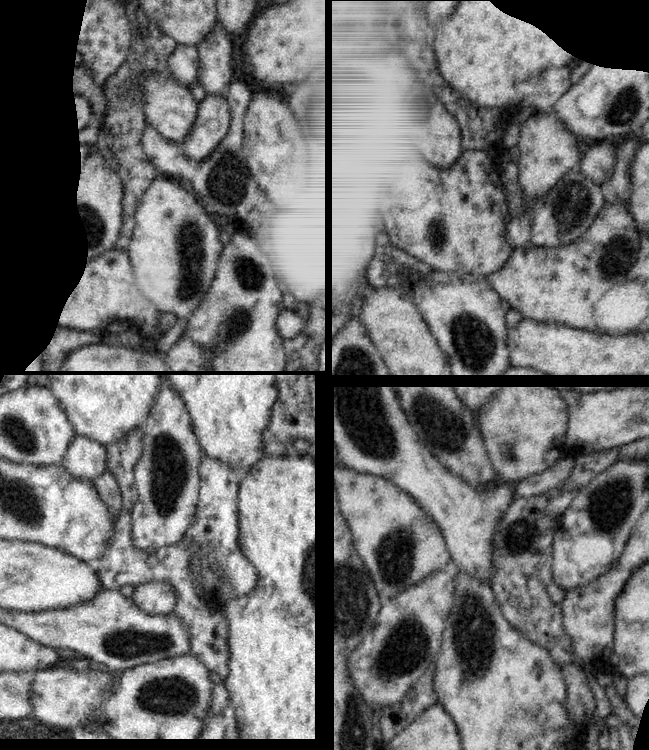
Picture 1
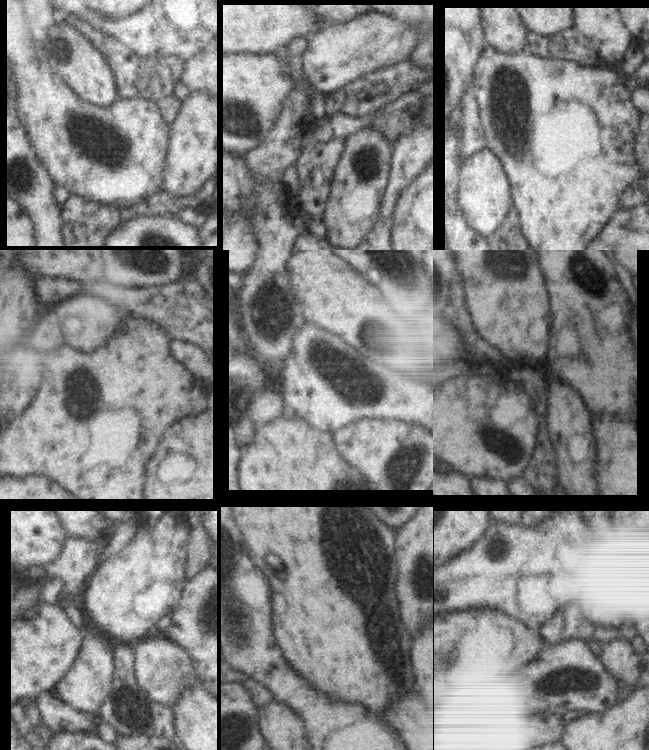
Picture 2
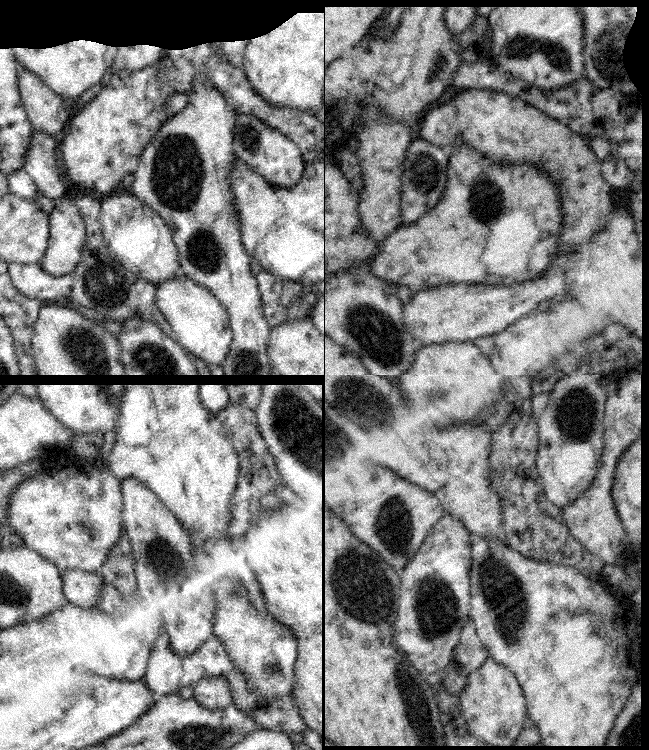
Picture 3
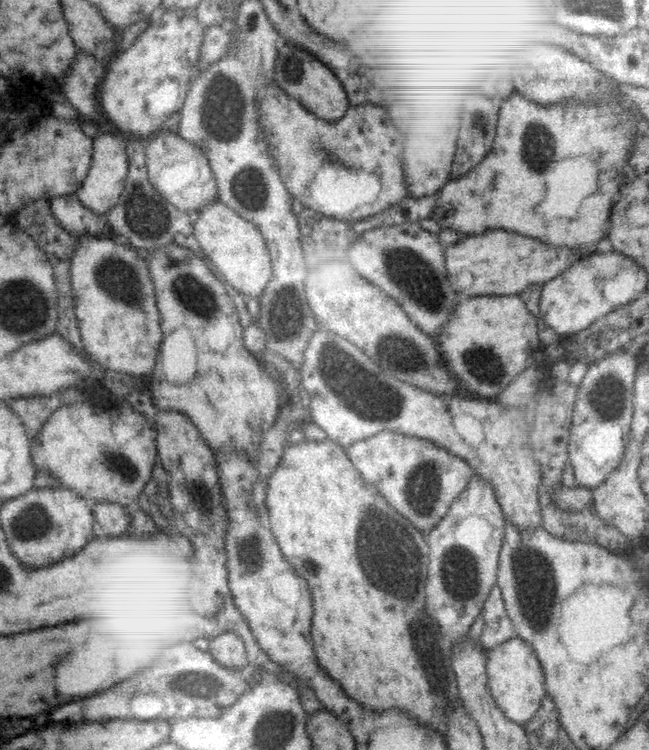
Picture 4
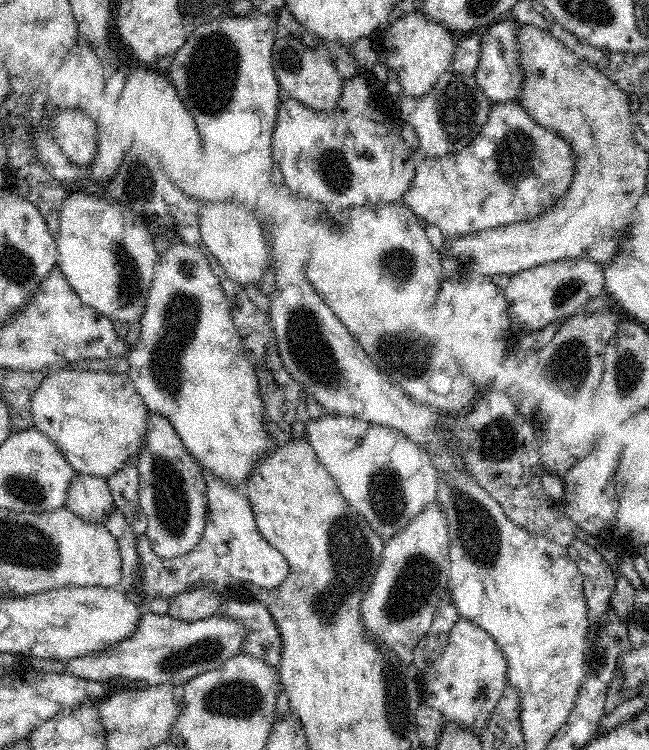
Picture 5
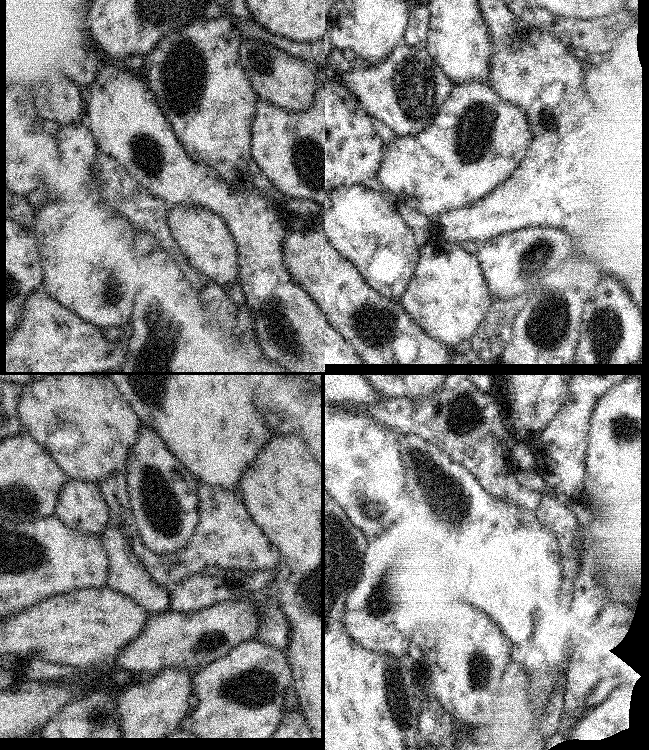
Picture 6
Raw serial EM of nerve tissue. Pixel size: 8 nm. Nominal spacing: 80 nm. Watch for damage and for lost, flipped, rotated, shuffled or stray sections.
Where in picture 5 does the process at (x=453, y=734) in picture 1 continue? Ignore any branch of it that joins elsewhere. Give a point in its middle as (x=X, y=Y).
(x=465, y=682)

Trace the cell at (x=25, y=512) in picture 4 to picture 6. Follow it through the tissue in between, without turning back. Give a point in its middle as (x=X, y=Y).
(x=22, y=482)

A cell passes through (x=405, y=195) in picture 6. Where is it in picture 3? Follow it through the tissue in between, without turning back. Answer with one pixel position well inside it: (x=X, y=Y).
(x=445, y=247)

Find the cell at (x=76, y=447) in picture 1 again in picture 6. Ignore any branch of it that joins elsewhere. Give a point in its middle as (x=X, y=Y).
(x=81, y=506)

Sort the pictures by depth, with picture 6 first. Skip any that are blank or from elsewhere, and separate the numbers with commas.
6, 5, 1, 3, 4, 2

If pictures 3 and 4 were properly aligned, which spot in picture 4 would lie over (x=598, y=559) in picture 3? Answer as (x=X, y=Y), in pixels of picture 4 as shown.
(x=626, y=537)

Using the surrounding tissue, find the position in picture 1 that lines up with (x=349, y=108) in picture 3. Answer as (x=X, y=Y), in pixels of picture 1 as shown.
(x=524, y=117)

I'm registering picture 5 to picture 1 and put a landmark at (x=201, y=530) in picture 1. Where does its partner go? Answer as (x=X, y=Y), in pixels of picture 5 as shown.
(x=214, y=530)

